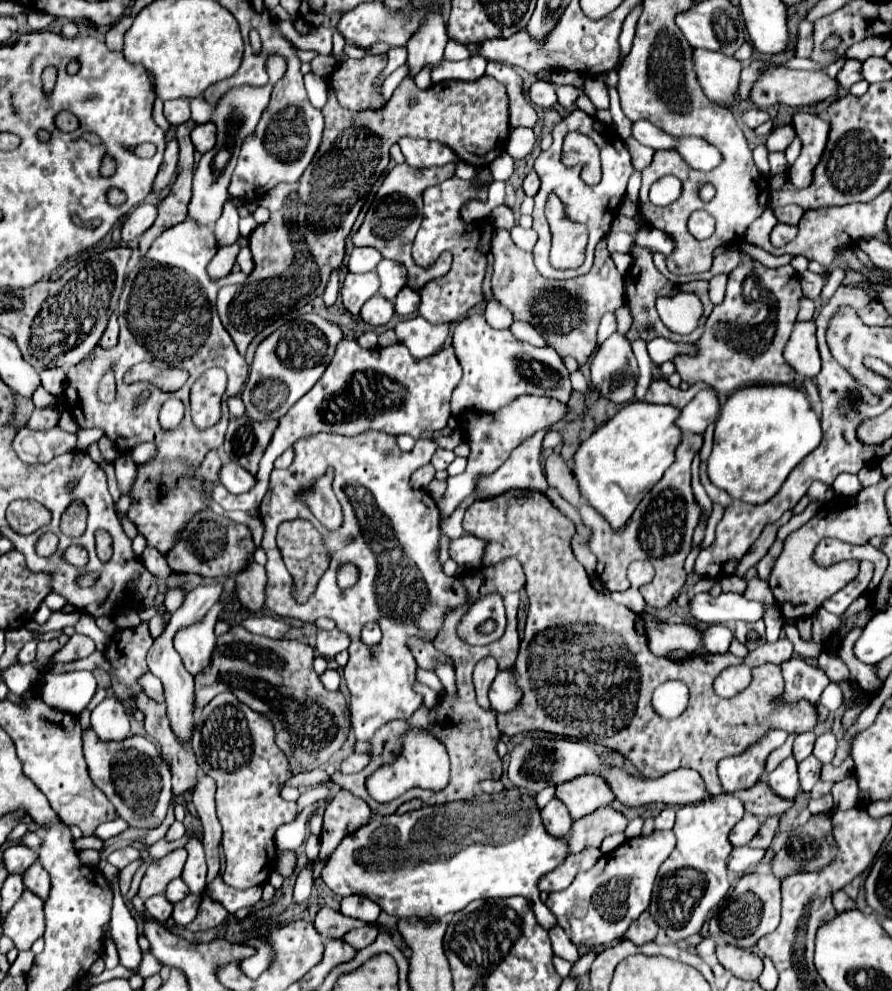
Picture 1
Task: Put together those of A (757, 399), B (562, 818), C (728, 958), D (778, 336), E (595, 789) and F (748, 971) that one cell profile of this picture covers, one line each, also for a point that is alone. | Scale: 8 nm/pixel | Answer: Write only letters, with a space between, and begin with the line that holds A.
A
B
C F
D
E

